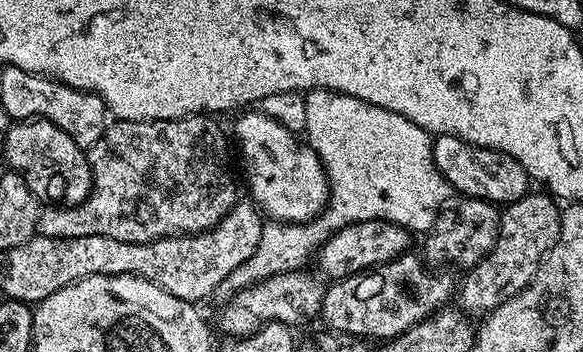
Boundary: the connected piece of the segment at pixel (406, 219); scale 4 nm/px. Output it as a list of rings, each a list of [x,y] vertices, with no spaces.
[[[311,90],[305,95],[306,111],[308,112],[308,124],[304,131],[305,141],[314,149],[316,156],[322,161],[323,168],[326,169],[326,180],[330,183],[330,197],[328,205],[318,217],[312,219],[311,222],[275,222],[267,221],[263,225],[260,232],[260,244],[256,244],[256,252],[252,252],[252,256],[248,256],[248,260],[244,260],[244,264],[240,264],[240,268],[234,269],[232,276],[224,276],[224,280],[220,280],[220,284],[214,289],[213,297],[219,303],[228,301],[233,294],[238,294],[244,288],[254,286],[257,282],[268,280],[277,274],[283,274],[289,270],[301,270],[307,264],[306,261],[313,259],[317,255],[318,250],[322,247],[323,242],[327,242],[337,230],[342,230],[345,226],[351,226],[354,222],[363,222],[364,220],[384,220],[391,222],[397,226],[404,226],[411,232],[425,232],[432,228],[432,224],[436,220],[436,216],[441,212],[442,207],[447,205],[452,198],[452,187],[448,184],[448,180],[444,180],[444,176],[440,174],[434,163],[432,148],[434,147],[432,136],[424,128],[420,128],[416,124],[412,124],[412,120],[408,120],[404,116],[400,116],[396,112],[392,112],[388,108],[380,108],[376,104],[368,104],[364,100],[360,100],[356,96],[348,96],[341,94],[335,90]]]

